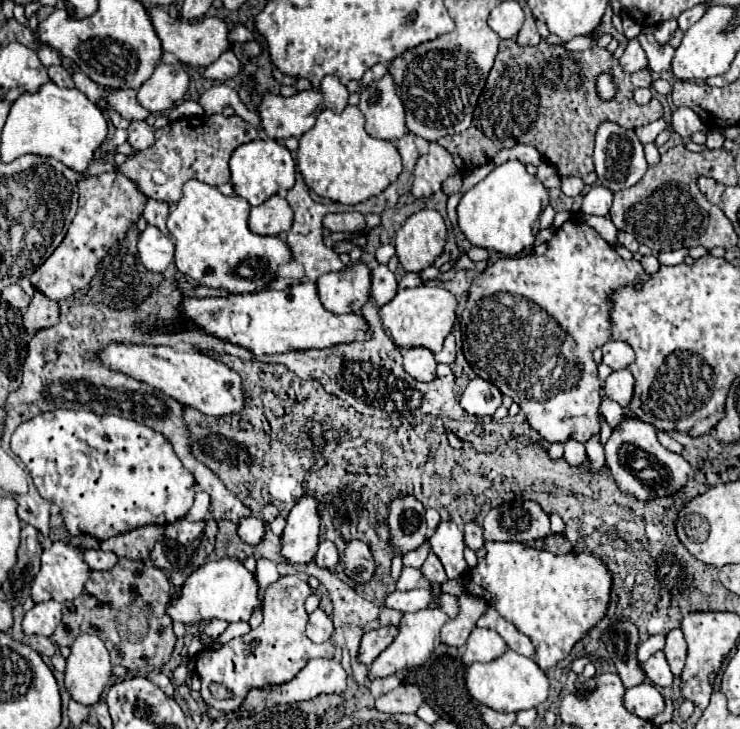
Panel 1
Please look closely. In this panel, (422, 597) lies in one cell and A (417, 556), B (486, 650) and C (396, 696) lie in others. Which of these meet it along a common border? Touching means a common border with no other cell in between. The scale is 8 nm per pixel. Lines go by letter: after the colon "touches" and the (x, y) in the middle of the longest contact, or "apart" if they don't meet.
A: apart
B: apart
C: apart

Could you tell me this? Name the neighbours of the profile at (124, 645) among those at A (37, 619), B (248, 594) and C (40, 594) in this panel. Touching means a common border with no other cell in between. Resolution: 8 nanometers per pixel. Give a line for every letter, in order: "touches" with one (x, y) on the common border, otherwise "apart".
A: touches (60, 622)
B: touches (168, 613)
C: touches (82, 589)

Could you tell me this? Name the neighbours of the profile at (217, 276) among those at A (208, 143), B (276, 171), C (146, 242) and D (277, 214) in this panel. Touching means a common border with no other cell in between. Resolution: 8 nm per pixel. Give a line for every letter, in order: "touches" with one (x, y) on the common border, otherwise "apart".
A: touches (198, 180)
B: touches (243, 198)
C: touches (174, 246)
D: touches (255, 232)

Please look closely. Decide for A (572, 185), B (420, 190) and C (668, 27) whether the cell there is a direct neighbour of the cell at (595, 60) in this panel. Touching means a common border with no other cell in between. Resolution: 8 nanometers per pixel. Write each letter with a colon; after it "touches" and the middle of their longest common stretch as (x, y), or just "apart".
A: touches (571, 175)
B: touches (444, 148)
C: apart

